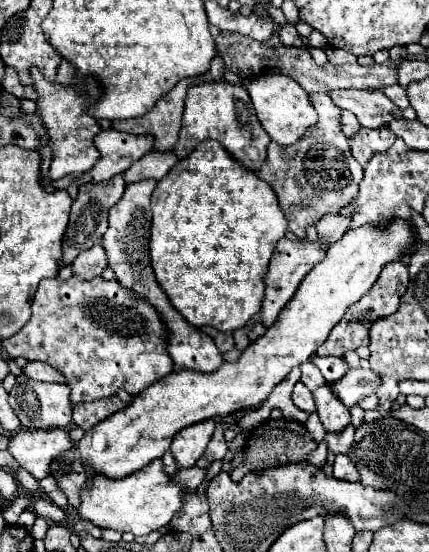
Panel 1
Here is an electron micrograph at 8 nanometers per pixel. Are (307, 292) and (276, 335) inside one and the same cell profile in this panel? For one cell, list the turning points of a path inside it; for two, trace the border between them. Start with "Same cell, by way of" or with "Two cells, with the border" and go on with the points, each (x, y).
Same cell, by way of (305, 310)

